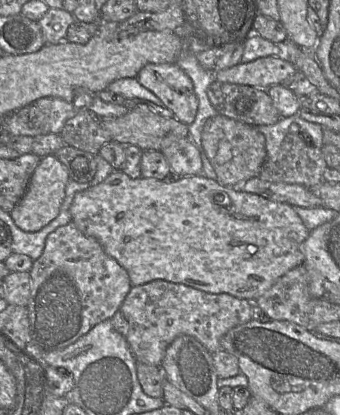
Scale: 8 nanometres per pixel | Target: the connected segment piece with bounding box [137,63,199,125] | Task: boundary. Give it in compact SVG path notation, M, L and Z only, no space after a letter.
M147 64L138 73L140 84L153 92L180 122L194 122L199 101L190 77L176 64Z

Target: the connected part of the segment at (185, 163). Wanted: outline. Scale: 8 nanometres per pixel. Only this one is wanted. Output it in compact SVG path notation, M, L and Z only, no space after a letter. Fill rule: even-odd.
M188 139L174 142L161 151L166 157L175 176L195 176L202 174L203 164L200 151Z

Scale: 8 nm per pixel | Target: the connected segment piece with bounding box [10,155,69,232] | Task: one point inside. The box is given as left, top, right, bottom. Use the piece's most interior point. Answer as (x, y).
(41, 203)

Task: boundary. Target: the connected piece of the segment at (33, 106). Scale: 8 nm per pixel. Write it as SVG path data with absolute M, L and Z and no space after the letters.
M44 97L6 116L10 136L60 134L66 121L74 117L78 107L56 97Z

